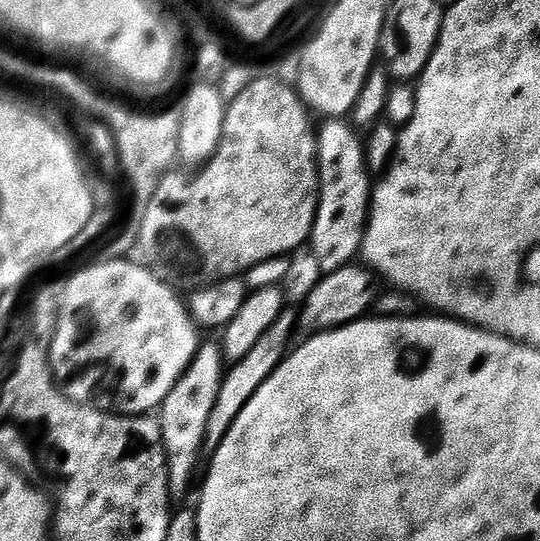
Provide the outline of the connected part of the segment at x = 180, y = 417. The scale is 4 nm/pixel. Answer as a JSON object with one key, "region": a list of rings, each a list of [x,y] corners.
{"region":[[[217,341],[202,342],[191,365],[187,365],[183,377],[175,381],[175,389],[167,393],[167,397],[160,405],[161,442],[165,445],[165,462],[169,464],[169,490],[174,496],[187,494],[189,486],[193,483],[197,462],[205,451],[211,409],[215,409],[215,401],[219,401],[219,389],[225,380],[226,370],[227,360],[222,344]]]}

